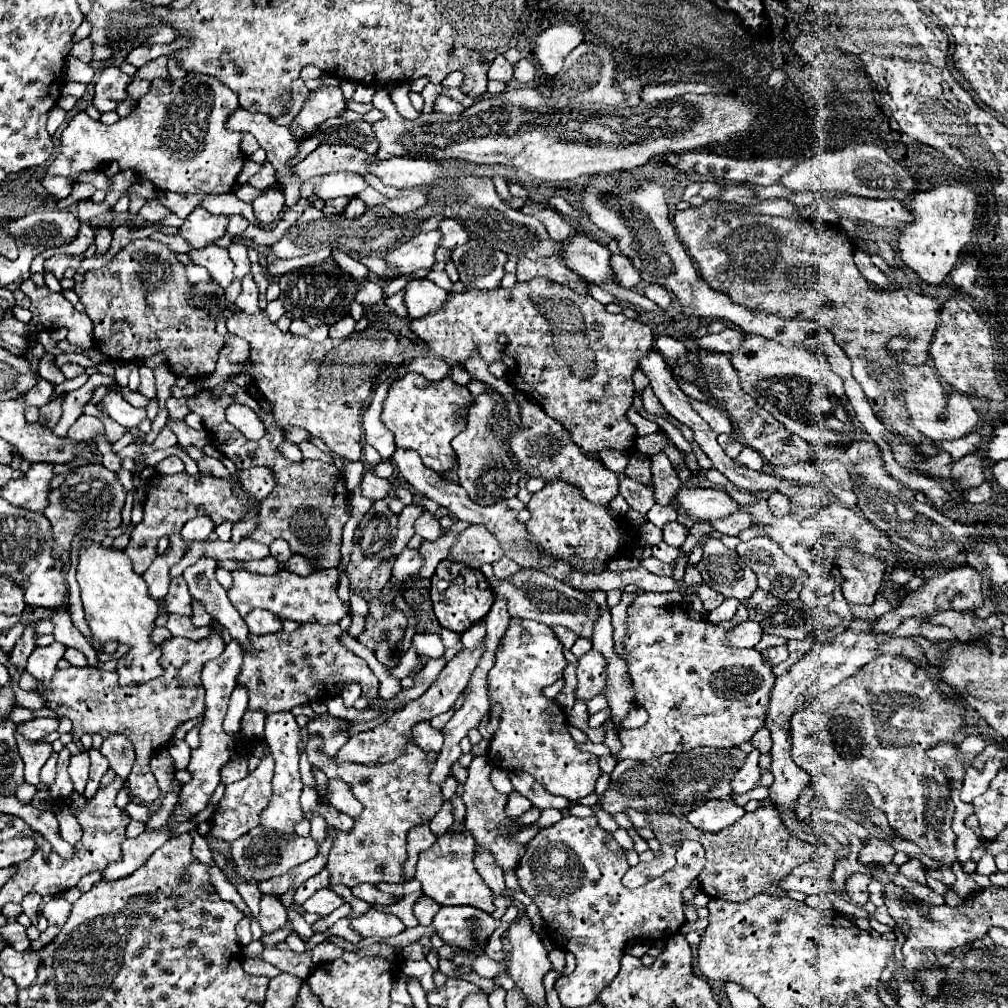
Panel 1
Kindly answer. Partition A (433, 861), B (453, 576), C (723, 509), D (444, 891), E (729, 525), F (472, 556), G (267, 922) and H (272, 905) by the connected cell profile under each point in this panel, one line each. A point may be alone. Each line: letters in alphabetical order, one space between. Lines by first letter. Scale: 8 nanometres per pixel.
A D
B
C
E
F
G H

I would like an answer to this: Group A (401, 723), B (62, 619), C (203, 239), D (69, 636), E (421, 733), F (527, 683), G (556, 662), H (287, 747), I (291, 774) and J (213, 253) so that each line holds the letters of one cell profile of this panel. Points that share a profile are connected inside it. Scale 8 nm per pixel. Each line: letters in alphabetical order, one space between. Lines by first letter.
A
B D
C
E
F G
H I
J

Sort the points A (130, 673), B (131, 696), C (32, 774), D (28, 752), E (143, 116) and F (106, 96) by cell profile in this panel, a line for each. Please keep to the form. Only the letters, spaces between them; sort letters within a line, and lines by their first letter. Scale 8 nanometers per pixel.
A
B
C D
E
F

